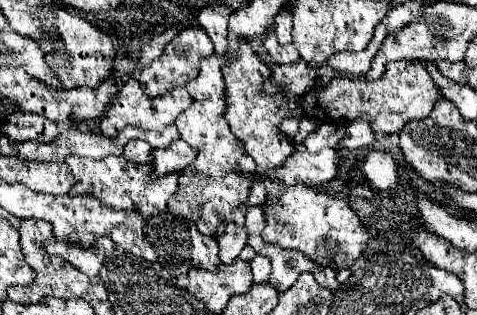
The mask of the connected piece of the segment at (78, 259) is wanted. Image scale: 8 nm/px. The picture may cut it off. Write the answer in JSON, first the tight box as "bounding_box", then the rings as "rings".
{"bounding_box":[45,237,115,277],"rings":[[[49,237],[45,241],[45,249],[51,255],[65,257],[71,265],[75,265],[79,271],[87,273],[89,277],[95,277],[103,265],[105,257],[109,257],[115,251],[115,243],[109,237],[101,237],[99,241],[95,241],[93,247],[83,249],[79,245],[73,245],[67,241],[55,241],[55,237]]]}

